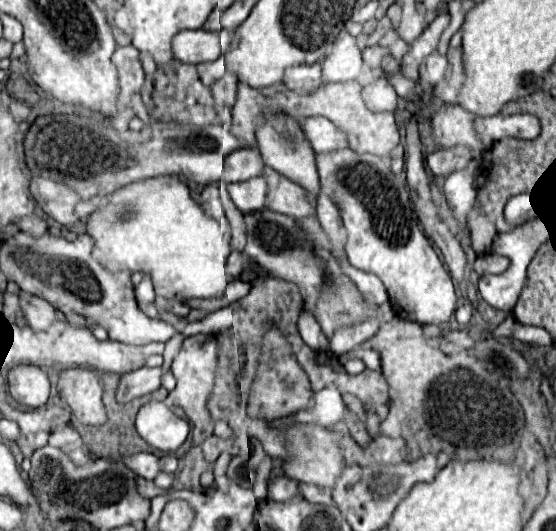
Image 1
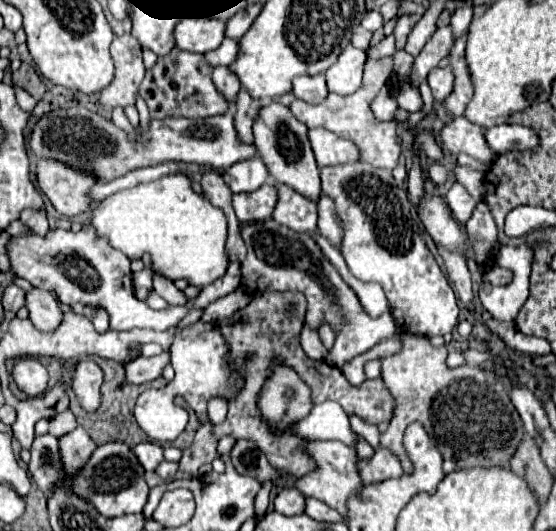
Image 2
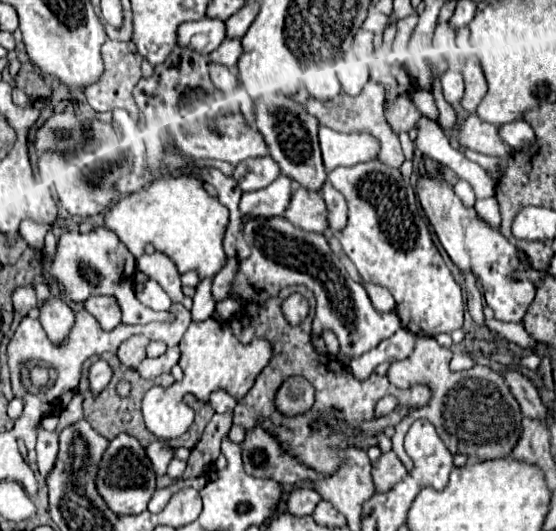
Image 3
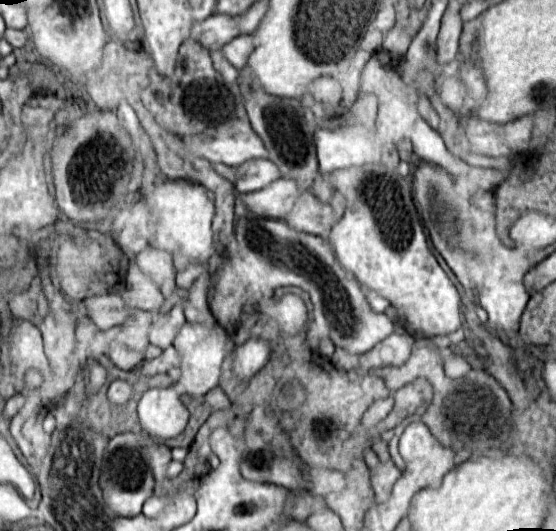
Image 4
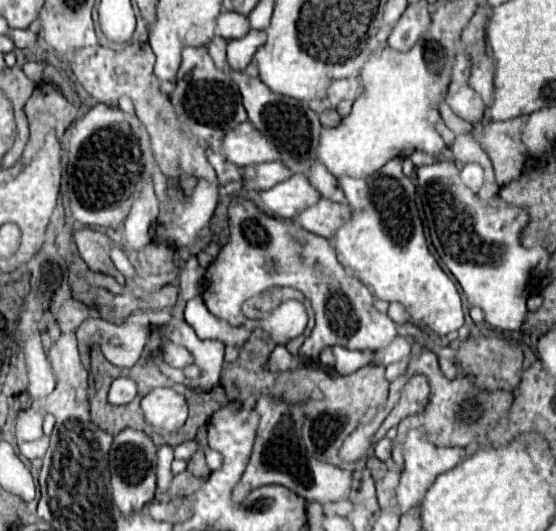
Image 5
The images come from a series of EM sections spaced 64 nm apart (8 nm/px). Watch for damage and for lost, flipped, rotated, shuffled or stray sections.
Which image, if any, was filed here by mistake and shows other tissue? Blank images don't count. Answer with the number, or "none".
none

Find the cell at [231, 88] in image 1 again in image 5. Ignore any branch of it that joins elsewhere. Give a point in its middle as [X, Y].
[218, 47]

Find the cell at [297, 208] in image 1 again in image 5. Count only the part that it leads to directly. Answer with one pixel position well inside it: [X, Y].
[381, 236]

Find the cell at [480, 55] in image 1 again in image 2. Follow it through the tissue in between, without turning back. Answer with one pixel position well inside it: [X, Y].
[513, 53]

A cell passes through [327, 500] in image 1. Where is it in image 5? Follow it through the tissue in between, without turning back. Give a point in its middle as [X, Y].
[337, 528]

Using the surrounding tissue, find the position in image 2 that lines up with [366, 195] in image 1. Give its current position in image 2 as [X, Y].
[367, 206]

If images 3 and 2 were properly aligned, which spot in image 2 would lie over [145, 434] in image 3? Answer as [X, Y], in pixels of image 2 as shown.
[140, 436]

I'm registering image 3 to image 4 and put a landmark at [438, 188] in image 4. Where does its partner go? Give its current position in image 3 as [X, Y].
[443, 186]

